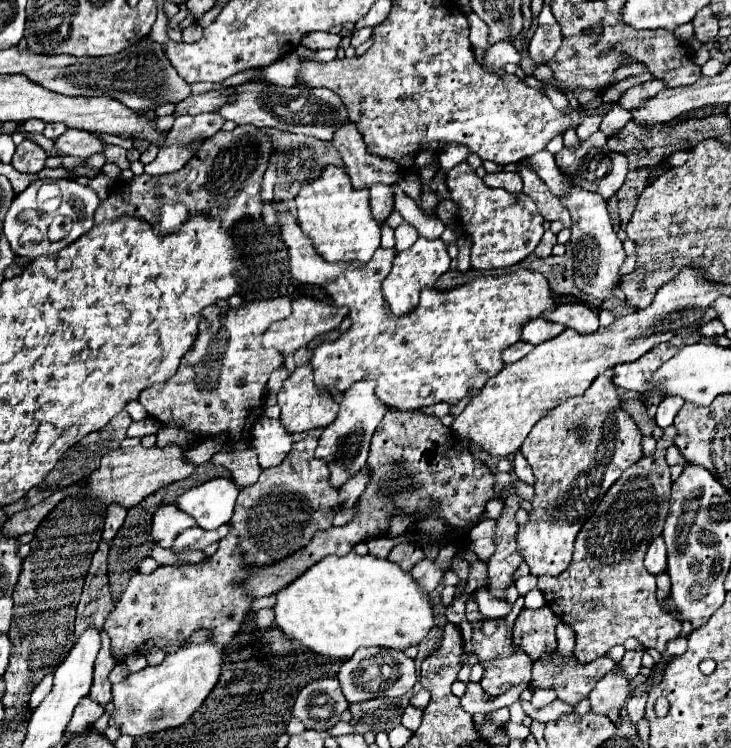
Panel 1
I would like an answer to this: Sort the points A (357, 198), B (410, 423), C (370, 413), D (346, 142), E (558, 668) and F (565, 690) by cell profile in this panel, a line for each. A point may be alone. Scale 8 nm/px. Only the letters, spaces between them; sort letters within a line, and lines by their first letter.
A
B
C
D
E F

